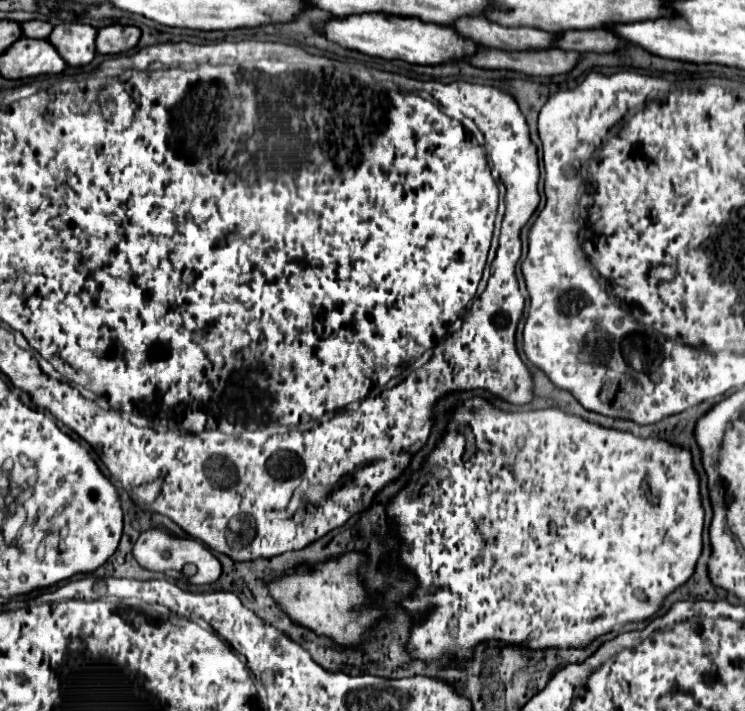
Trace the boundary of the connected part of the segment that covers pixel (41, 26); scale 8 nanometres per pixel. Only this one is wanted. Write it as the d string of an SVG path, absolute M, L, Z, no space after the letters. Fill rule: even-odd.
M28 20L22 22L20 28L26 38L48 38L48 34L52 32L52 24L44 20Z

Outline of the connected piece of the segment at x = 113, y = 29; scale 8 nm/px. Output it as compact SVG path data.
M110 24L98 30L96 34L96 52L100 54L120 54L134 48L140 40L140 28Z

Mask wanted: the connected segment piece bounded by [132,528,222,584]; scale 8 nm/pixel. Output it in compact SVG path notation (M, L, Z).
M152 528L152 530L146 530L146 532L142 532L142 534L138 536L138 540L136 540L134 548L132 548L132 554L134 554L136 562L138 562L142 568L150 570L150 572L182 570L184 564L192 562L192 564L196 564L196 568L198 568L198 572L190 578L192 584L212 584L212 582L216 582L216 580L220 578L220 574L222 574L222 564L218 562L218 558L216 558L206 546L202 546L200 542L190 540L190 538L172 538L172 536L164 534L162 530L154 530L154 528Z

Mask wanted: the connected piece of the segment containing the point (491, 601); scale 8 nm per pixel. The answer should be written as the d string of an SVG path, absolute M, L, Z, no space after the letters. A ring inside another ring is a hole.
M472 398L472 400L468 400L468 402L464 402L462 406L458 406L458 410L450 416L450 424L448 424L448 432L446 432L446 438L436 446L436 450L426 458L426 462L424 462L424 468L420 470L420 472L416 472L414 474L414 478L412 478L412 482L392 500L392 504L388 506L388 522L390 524L394 524L394 530L396 530L396 534L402 538L402 548L400 548L400 562L404 564L404 566L408 566L414 574L416 574L416 578L418 578L418 582L420 582L420 586L418 586L418 590L416 590L416 594L412 596L412 598L408 598L408 600L404 600L402 602L402 606L406 608L406 610L410 610L410 612L426 612L426 610L430 610L430 614L426 616L426 620L422 622L422 624L418 624L418 626L414 626L414 630L412 630L412 634L410 634L410 642L408 642L408 646L406 646L406 650L410 652L410 656L414 656L416 660L422 660L422 662L426 662L426 664L430 664L430 662L442 662L442 664L450 664L450 660L448 660L448 656L452 656L452 654L456 654L458 658L472 658L472 648L476 646L476 644L480 644L480 642L484 642L484 640L504 640L506 644L524 644L524 646L530 646L530 648L540 648L540 650L544 650L544 648L584 648L584 646L588 646L596 636L600 636L600 634L606 634L606 632L612 632L612 628L614 626L618 626L618 624L626 624L626 622L640 622L640 620L646 620L646 618L650 618L650 616L654 616L656 612L658 612L658 608L660 608L660 604L662 604L662 600L672 592L672 590L676 590L678 586L682 586L692 574L694 574L694 566L696 566L696 560L698 560L698 556L700 556L700 552L702 552L702 530L704 530L704 510L702 510L702 502L700 502L700 490L698 490L698 476L696 476L696 472L694 472L694 468L692 468L692 456L690 456L690 452L686 450L686 448L678 448L678 446L672 446L672 444L668 444L666 440L662 440L659 438L636 438L636 436L632 436L630 432L618 432L618 430L608 430L608 428L600 428L598 424L590 424L590 422L586 422L586 420L582 420L582 418L578 418L578 416L568 416L568 414L564 414L564 412L560 412L558 408L546 408L546 410L530 410L530 412L502 412L502 410L498 410L498 408L494 408L490 402L486 402L484 398ZM492 528L496 528L496 532L500 534L500 538L502 540L516 540L518 542L518 546L516 546L516 542L504 542L504 546L502 546L502 550L500 550L500 546L498 546L498 558L492 558L492 562L490 562L490 550L488 550L488 542L490 542L490 530ZM446 642L450 644L454 644L452 648L446 648Z

